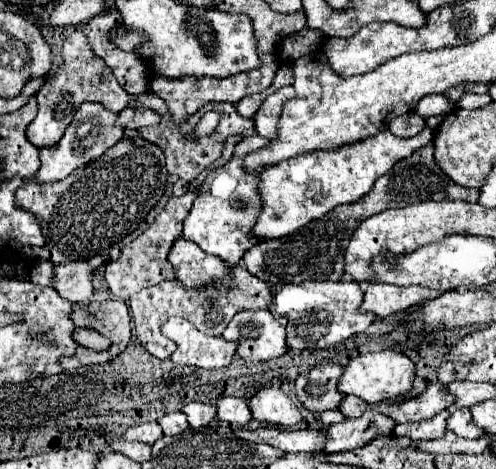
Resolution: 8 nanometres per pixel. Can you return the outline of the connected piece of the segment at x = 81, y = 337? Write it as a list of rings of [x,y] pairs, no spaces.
[[[78,328],[78,330],[72,334],[72,338],[74,338],[76,344],[80,344],[80,346],[84,346],[84,348],[90,348],[90,350],[96,350],[96,352],[102,352],[102,350],[106,350],[106,348],[112,344],[108,338],[100,336],[100,334],[98,334],[96,330],[92,330],[92,328]]]

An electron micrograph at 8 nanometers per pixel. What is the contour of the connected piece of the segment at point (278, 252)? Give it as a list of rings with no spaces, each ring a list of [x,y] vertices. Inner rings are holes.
[[[428,144],[414,152],[410,158],[400,160],[394,164],[394,168],[388,172],[388,176],[380,176],[374,184],[374,188],[362,196],[360,200],[352,204],[342,204],[324,214],[320,220],[314,220],[306,224],[304,228],[298,228],[294,234],[266,240],[264,244],[256,244],[250,250],[244,252],[242,262],[250,274],[256,278],[278,284],[278,282],[302,282],[302,280],[340,280],[344,274],[344,252],[350,242],[352,232],[358,228],[358,224],[378,212],[384,212],[388,208],[404,208],[406,204],[424,202],[424,200],[462,200],[462,202],[478,202],[480,190],[468,190],[464,186],[454,184],[444,176],[444,172],[438,168],[432,156],[434,146]]]

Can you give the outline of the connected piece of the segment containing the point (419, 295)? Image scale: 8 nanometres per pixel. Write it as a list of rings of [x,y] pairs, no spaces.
[[[368,284],[360,312],[374,312],[378,318],[388,318],[426,300],[430,300],[430,290],[422,286],[400,288],[390,284]]]

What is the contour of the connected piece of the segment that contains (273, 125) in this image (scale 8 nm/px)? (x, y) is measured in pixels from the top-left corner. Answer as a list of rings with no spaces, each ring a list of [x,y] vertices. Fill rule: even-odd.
[[[286,86],[286,88],[280,88],[278,92],[274,92],[272,96],[268,96],[262,102],[262,108],[258,108],[258,112],[254,116],[254,124],[256,124],[258,136],[272,140],[278,134],[278,120],[282,116],[282,108],[294,96],[296,96],[294,88]]]

